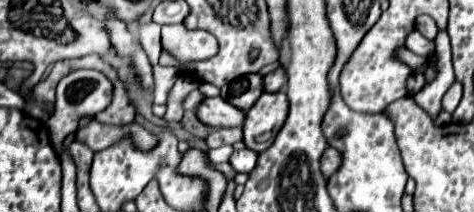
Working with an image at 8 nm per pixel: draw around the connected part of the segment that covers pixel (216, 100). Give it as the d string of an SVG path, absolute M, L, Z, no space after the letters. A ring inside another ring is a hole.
M208 97L198 107L198 119L210 127L242 127L246 113L218 97Z

